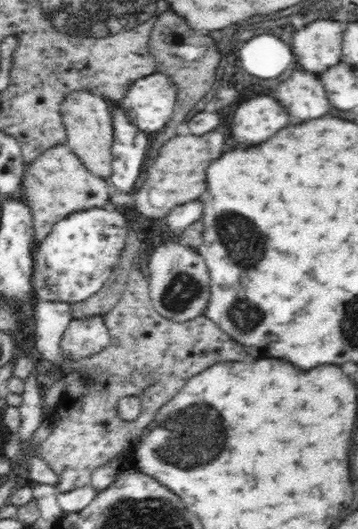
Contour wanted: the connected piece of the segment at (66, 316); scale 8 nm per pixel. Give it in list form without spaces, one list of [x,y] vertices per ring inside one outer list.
[[[35,300],[31,315],[33,315],[36,324],[36,350],[52,366],[60,366],[62,364],[62,354],[59,342],[66,327],[73,319],[71,305],[66,302]]]

